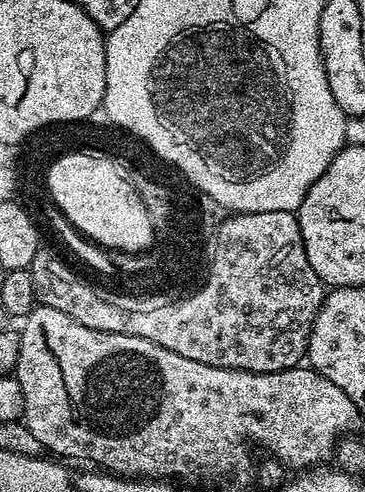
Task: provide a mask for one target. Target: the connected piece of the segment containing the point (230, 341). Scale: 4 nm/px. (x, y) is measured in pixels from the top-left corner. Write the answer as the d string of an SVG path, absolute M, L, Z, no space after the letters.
M274 211L273 213L235 213L223 220L222 228L218 234L217 246L214 248L215 256L211 259L211 268L207 271L207 280L196 289L192 295L187 295L184 299L175 299L172 303L159 303L156 307L122 307L114 298L101 297L94 286L87 283L78 283L75 275L66 267L59 263L59 259L53 252L41 249L30 265L33 285L35 286L35 298L44 307L61 309L73 321L81 325L87 325L89 329L97 329L101 333L125 333L125 337L145 337L145 341L153 341L153 345L161 345L161 349L173 349L173 353L181 353L181 357L189 357L189 361L201 361L205 365L213 365L221 369L239 369L241 371L252 371L260 375L261 373L273 373L281 369L298 367L304 362L307 353L307 342L313 321L317 313L323 307L325 298L325 284L313 273L313 265L309 265L309 257L305 257L305 245L301 237L299 228L299 217L293 211Z

